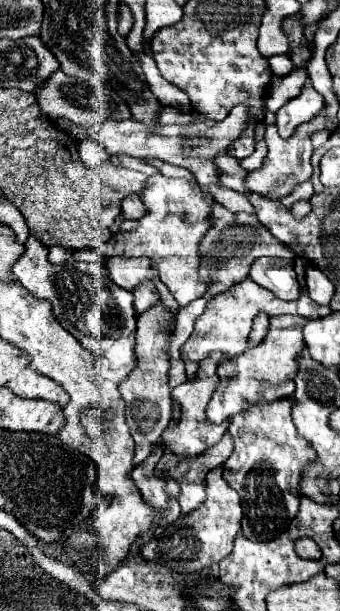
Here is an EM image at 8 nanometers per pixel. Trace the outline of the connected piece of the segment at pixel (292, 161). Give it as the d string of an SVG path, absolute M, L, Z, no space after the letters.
M324 112L318 114L316 122L310 122L308 126L300 126L300 130L296 130L296 134L292 134L292 138L288 138L288 142L284 142L284 138L280 138L276 134L276 126L268 126L266 134L264 134L264 140L268 144L268 154L264 158L262 168L254 170L246 176L246 182L244 182L246 190L266 196L270 200L282 200L284 196L288 196L292 192L292 188L298 182L310 180L310 176L312 176L310 158L312 158L312 150L314 150L310 144L310 134L316 130L324 130Z

